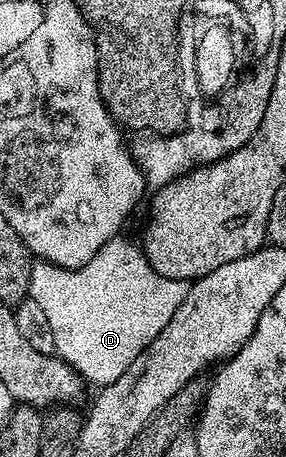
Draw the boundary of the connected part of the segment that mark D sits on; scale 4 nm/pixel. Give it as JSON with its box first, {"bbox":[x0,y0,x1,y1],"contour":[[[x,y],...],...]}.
{"bbox":[29,235,189,387],"contour":[[[120,235],[114,237],[112,241],[107,241],[80,269],[62,269],[60,265],[53,265],[51,262],[42,259],[36,260],[31,266],[29,297],[30,300],[36,301],[40,305],[41,311],[45,311],[45,316],[49,319],[49,327],[53,327],[55,353],[66,365],[70,365],[83,378],[84,382],[91,384],[92,381],[95,387],[111,385],[117,379],[121,379],[121,375],[125,375],[125,371],[133,363],[133,359],[137,359],[137,355],[144,353],[153,343],[153,339],[157,339],[157,335],[161,335],[165,323],[169,323],[169,319],[173,319],[173,311],[177,311],[177,307],[181,307],[189,288],[188,282],[174,281],[157,271],[153,271],[153,267],[148,263],[147,256],[143,253],[142,248],[136,242],[134,245],[133,242],[126,241],[125,237]]]}

